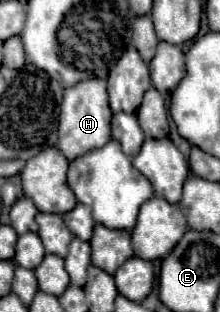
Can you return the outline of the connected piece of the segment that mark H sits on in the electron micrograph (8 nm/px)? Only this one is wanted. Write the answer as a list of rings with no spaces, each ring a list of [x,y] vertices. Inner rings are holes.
[[[89,78],[87,82],[77,82],[71,88],[65,88],[61,112],[59,112],[59,144],[57,148],[63,152],[67,160],[75,160],[99,146],[105,146],[111,140],[111,108],[107,102],[107,82],[101,78]]]

